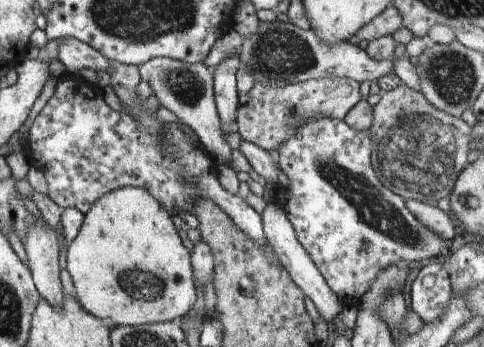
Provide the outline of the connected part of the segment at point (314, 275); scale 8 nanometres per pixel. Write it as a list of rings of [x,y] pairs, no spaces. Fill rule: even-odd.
[[[268,203],[262,216],[264,232],[268,238],[269,245],[277,254],[278,260],[290,274],[290,277],[303,289],[306,296],[309,296],[309,298],[313,300],[320,315],[323,316],[327,322],[332,322],[337,314],[342,311],[343,302],[341,298],[327,286],[323,275],[319,272],[309,254],[305,252],[305,247],[301,246],[297,238],[297,233],[291,222],[289,222],[287,213],[277,203]]]

